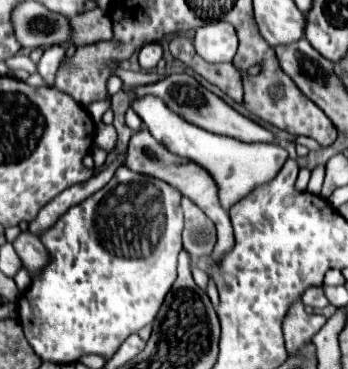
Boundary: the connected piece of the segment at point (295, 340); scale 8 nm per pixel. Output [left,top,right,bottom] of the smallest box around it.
[282,301,326,353]

